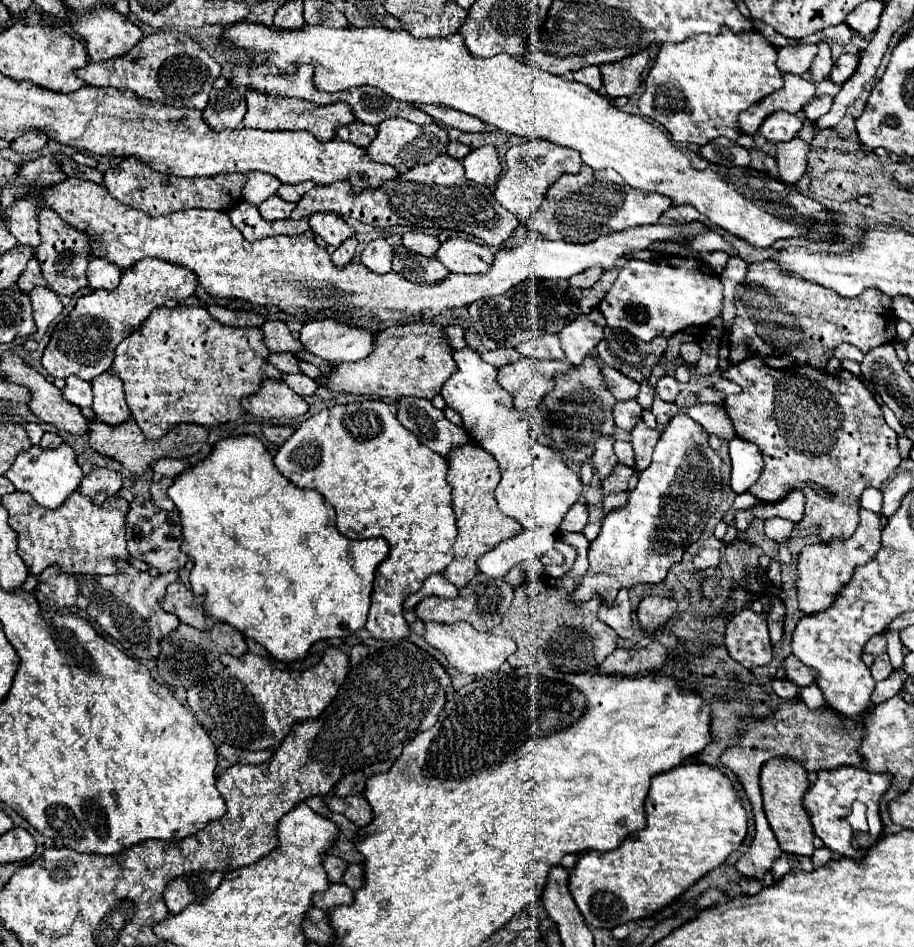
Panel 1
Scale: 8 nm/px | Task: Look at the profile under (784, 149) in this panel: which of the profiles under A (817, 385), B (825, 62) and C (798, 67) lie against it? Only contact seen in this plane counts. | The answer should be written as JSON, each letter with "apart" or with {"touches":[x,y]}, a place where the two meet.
{"A":"apart","B":"apart","C":"apart"}

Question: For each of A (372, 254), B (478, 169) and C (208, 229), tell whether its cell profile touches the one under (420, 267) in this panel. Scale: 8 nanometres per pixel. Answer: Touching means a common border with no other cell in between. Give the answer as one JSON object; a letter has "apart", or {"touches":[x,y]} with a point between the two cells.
{"A":{"touches":[392,258]},"B":"apart","C":{"touches":[417,282]}}

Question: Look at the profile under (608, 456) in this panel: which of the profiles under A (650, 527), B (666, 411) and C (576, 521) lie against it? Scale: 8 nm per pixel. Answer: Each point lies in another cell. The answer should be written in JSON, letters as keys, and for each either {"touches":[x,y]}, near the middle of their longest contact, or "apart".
{"A":"apart","B":"apart","C":"apart"}

